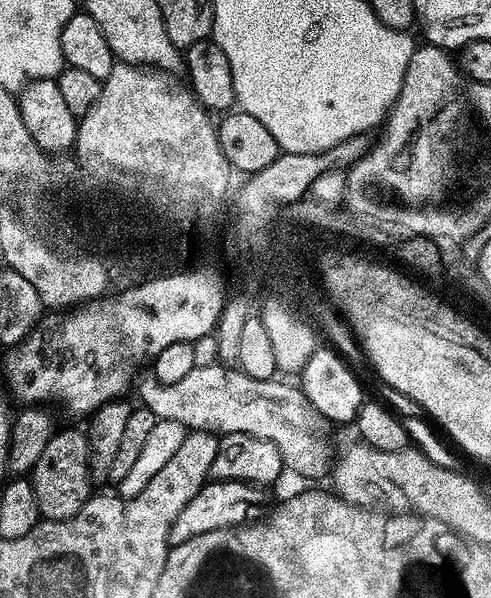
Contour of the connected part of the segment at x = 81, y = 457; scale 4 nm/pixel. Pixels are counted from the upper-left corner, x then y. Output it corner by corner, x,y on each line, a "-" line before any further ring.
76,428
69,432
57,431
50,438
50,442
46,442
46,450
42,450
38,462
34,462
30,479
43,519
65,520
78,514
78,510
82,510
82,506
94,492
94,484
88,473
87,435

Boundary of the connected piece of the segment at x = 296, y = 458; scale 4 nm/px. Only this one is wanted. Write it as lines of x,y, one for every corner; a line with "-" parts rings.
217,362
210,366
195,366
186,378
181,378
172,385
164,385
152,374
148,374
140,384
139,403
151,410
157,420
174,420
186,430
213,434
250,434
266,442
274,442
274,446
278,446
278,454
282,454
285,469
289,473
292,471
300,476
327,477
330,472
330,460
328,464
328,442
324,438
326,421
318,414
318,410
314,410
314,406
299,386
295,383
287,384
280,379
284,378
271,380
250,378
245,372
233,370

